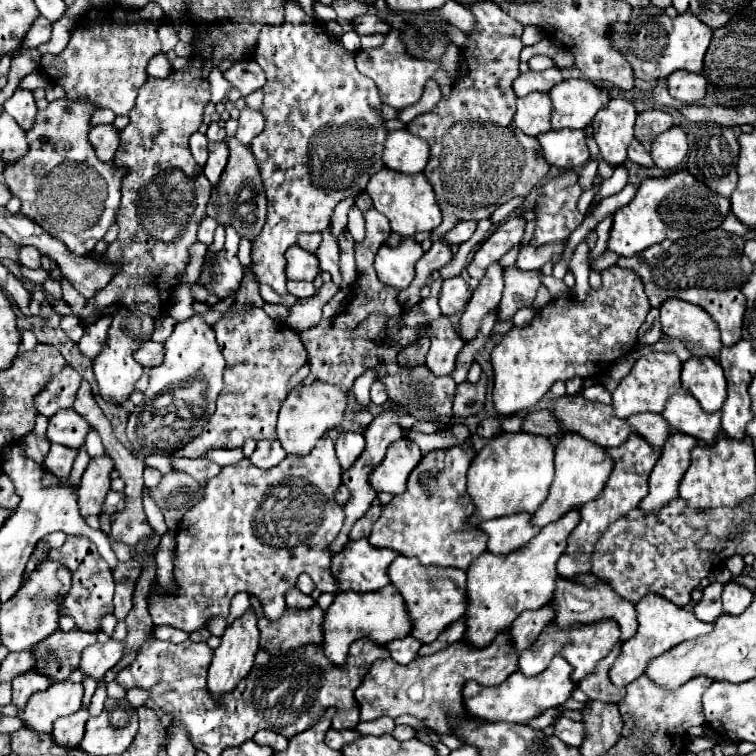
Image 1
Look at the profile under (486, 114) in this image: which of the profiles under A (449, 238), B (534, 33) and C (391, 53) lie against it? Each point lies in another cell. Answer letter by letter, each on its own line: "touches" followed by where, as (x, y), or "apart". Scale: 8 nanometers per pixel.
A: touches (456, 224)
B: touches (521, 35)
C: touches (458, 68)

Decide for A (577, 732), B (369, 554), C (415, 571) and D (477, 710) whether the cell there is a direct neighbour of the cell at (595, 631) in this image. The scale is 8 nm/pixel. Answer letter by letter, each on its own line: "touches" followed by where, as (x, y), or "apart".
A: apart
B: apart
C: apart
D: touches (549, 665)

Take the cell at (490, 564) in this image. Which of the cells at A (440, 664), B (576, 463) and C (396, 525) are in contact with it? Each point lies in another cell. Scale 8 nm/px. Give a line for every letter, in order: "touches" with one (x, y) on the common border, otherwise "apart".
A: touches (485, 645)
B: touches (559, 517)
C: touches (475, 558)

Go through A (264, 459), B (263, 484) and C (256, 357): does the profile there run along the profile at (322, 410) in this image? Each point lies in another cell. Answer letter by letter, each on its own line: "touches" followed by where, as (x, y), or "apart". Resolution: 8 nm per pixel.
A: touches (281, 445)
B: touches (308, 452)
C: touches (277, 415)

